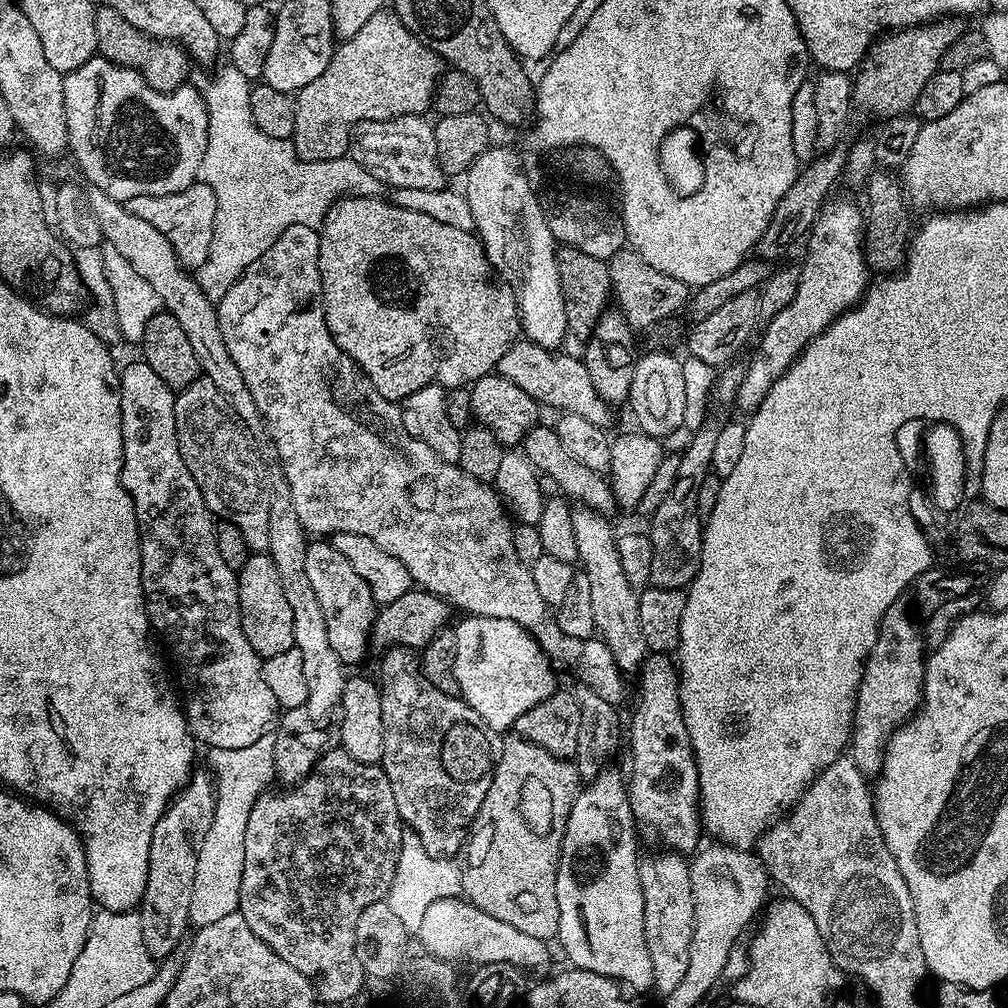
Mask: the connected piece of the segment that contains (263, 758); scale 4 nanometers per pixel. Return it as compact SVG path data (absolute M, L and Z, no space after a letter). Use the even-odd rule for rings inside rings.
M273 731L267 732L262 738L248 747L238 750L227 749L226 747L211 748L207 751L209 771L212 772L216 781L216 800L214 821L211 828L203 838L202 846L199 848L197 869L194 876L194 894L191 895L189 923L196 928L212 924L213 922L239 911L242 870L245 864L245 834L247 819L250 818L250 811L254 808L257 798L267 791L268 784L272 778L275 779L276 771L273 766L274 756Z

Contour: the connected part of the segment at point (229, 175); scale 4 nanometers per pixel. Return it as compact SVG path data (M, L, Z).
M225 66L208 85L203 85L202 95L208 111L208 141L206 154L202 154L199 183L210 186L216 199L214 214L214 238L210 242L210 254L202 266L195 269L194 277L198 286L206 294L206 298L219 302L242 278L242 274L282 234L282 230L290 230L290 226L310 226L319 229L324 223L330 206L342 196L379 196L383 197L386 185L366 166L362 166L351 155L345 154L329 160L304 160L296 153L291 140L272 140L254 122L254 114L250 114L250 94L253 85L237 68Z

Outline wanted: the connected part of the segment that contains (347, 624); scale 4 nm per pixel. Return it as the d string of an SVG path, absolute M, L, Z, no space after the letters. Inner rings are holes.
M316 538L309 543L306 550L306 575L314 589L314 595L318 597L318 602L322 606L322 615L326 618L326 631L330 637L330 646L334 646L334 654L343 660L345 665L356 664L364 655L370 651L370 641L372 639L372 624L376 620L378 605L376 599L370 594L370 586L350 566L350 562L327 539Z

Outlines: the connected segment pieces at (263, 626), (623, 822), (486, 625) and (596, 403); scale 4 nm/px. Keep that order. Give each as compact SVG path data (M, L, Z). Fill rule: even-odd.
M266 554L249 555L246 563L239 568L236 581L242 634L246 634L246 642L250 642L261 661L295 648L294 614L290 611L278 569L271 558Z
M603 770L577 791L560 843L560 865L556 875L560 927L558 941L568 955L567 963L574 968L614 978L632 990L650 987L652 979L658 976L656 965L650 962L650 950L646 950L636 840L638 829L632 818L625 777Z
M471 614L463 619L454 628L458 638L454 674L458 678L460 696L484 713L495 732L507 733L530 706L538 706L538 702L557 691L557 669L539 642L518 622Z
M517 338L496 363L496 372L526 390L526 394L545 409L557 408L555 411L560 414L582 414L582 418L586 418L586 422L594 422L594 426L609 427L613 409L600 397L598 390L594 390L594 382L590 382L590 373L579 355L567 356L564 350L543 348L533 340Z

